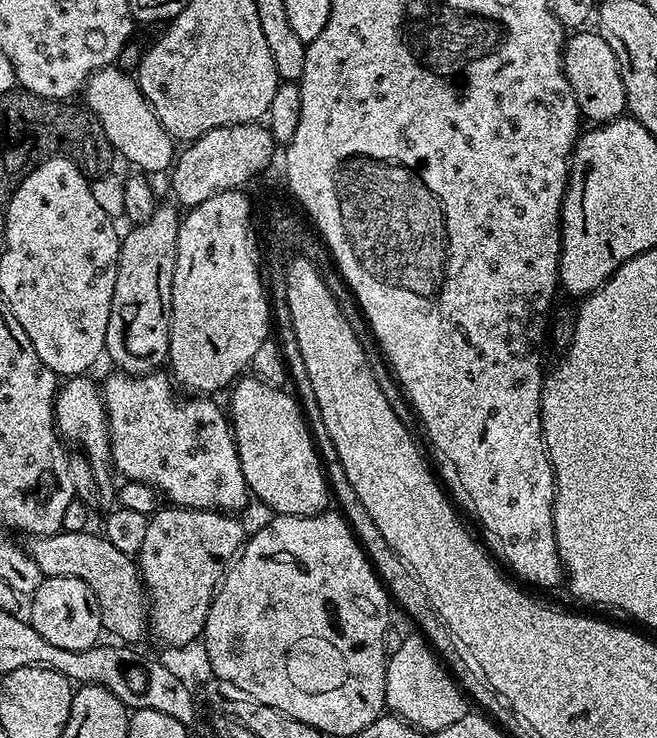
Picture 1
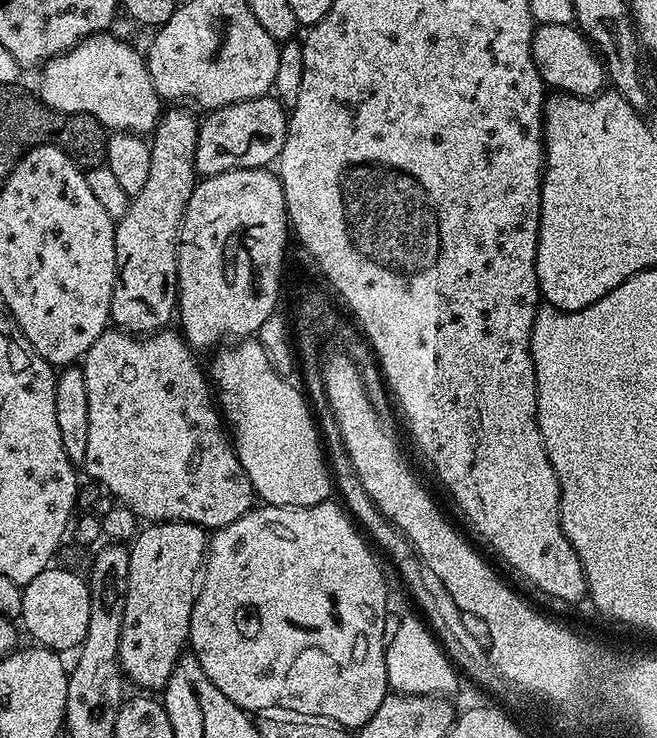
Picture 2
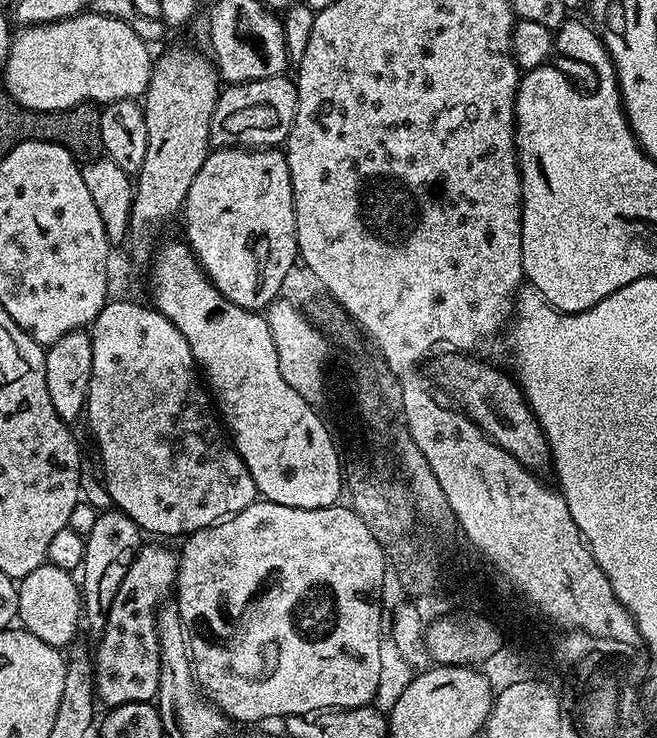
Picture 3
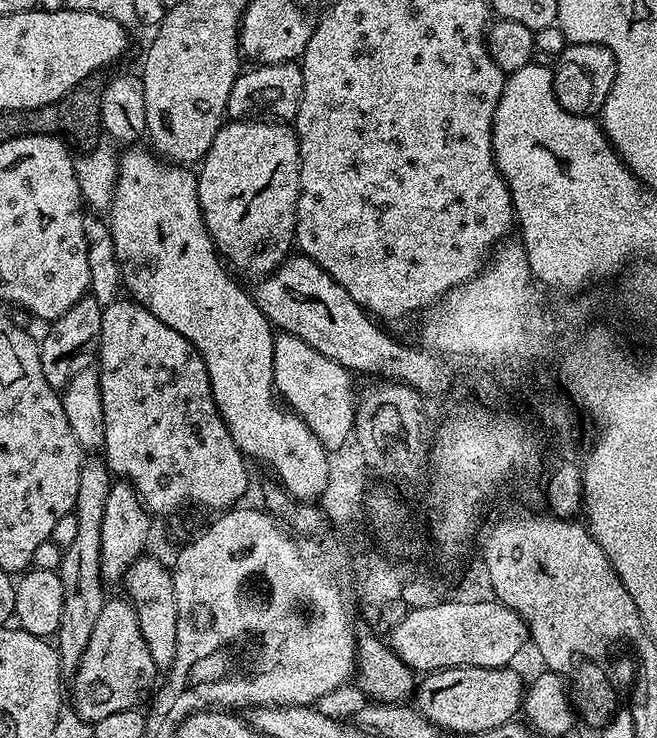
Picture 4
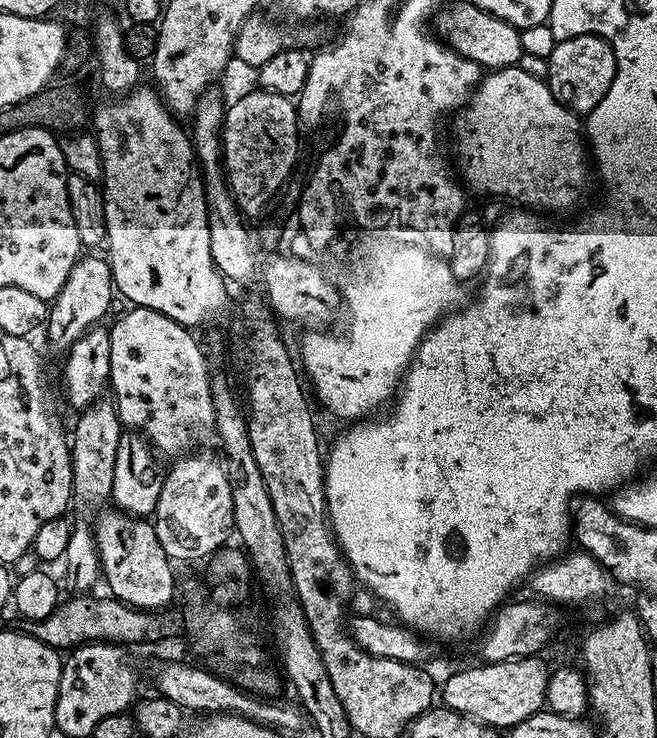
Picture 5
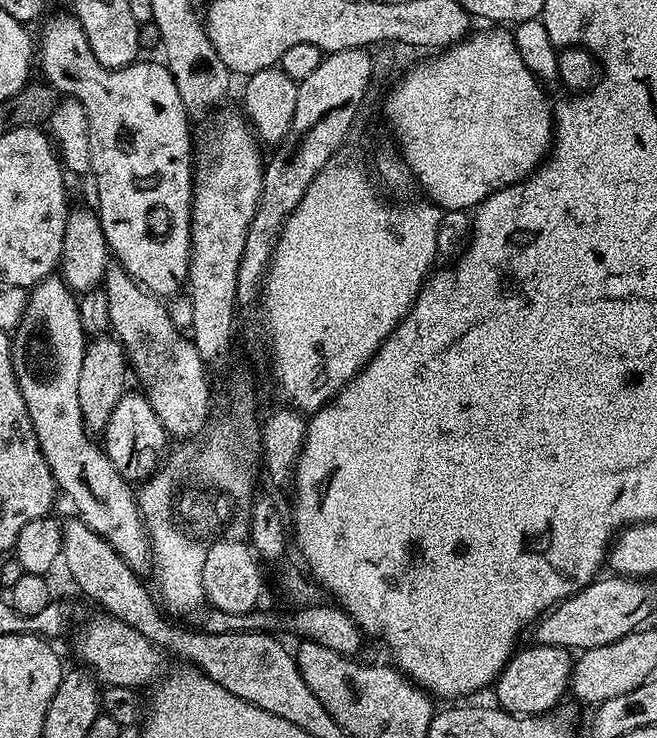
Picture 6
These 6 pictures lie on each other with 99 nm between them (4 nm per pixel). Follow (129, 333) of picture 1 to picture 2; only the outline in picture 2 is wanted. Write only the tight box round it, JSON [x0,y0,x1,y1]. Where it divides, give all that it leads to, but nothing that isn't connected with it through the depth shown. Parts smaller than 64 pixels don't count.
[111,106,200,334]

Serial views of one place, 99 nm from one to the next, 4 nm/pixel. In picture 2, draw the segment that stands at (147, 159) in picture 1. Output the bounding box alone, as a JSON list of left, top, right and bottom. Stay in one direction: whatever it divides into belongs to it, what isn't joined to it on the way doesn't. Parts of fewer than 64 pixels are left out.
[38,35,162,136]

